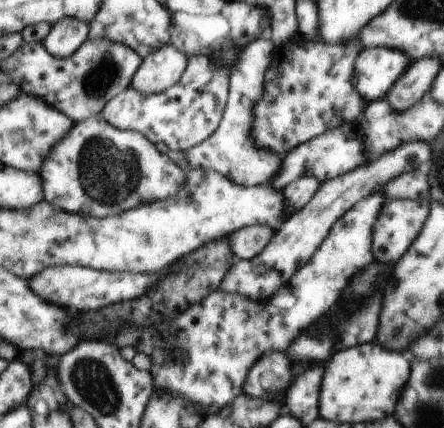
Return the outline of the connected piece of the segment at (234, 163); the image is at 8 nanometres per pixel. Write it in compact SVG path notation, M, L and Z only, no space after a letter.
M264 36L252 41L239 52L231 68L229 97L223 117L218 128L206 140L183 151L189 164L187 170L190 168L213 170L230 178L234 184L246 187L268 185L272 176L278 172L282 156L267 149L258 149L250 136L253 106L263 94L265 74L270 66L271 54L275 47L268 36Z

